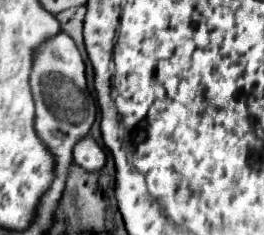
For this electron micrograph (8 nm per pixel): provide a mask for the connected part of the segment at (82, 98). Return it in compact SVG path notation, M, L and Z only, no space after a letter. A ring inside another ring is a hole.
M66 32L56 34L54 38L42 42L32 56L32 72L30 72L30 88L34 96L36 116L34 116L34 130L46 150L54 158L54 180L42 198L42 204L50 206L54 210L54 204L58 204L62 194L62 184L66 182L66 170L72 164L72 148L78 142L78 138L86 136L90 132L90 126L96 116L96 104L94 98L88 94L86 88L86 66L84 60L72 42L72 38Z

